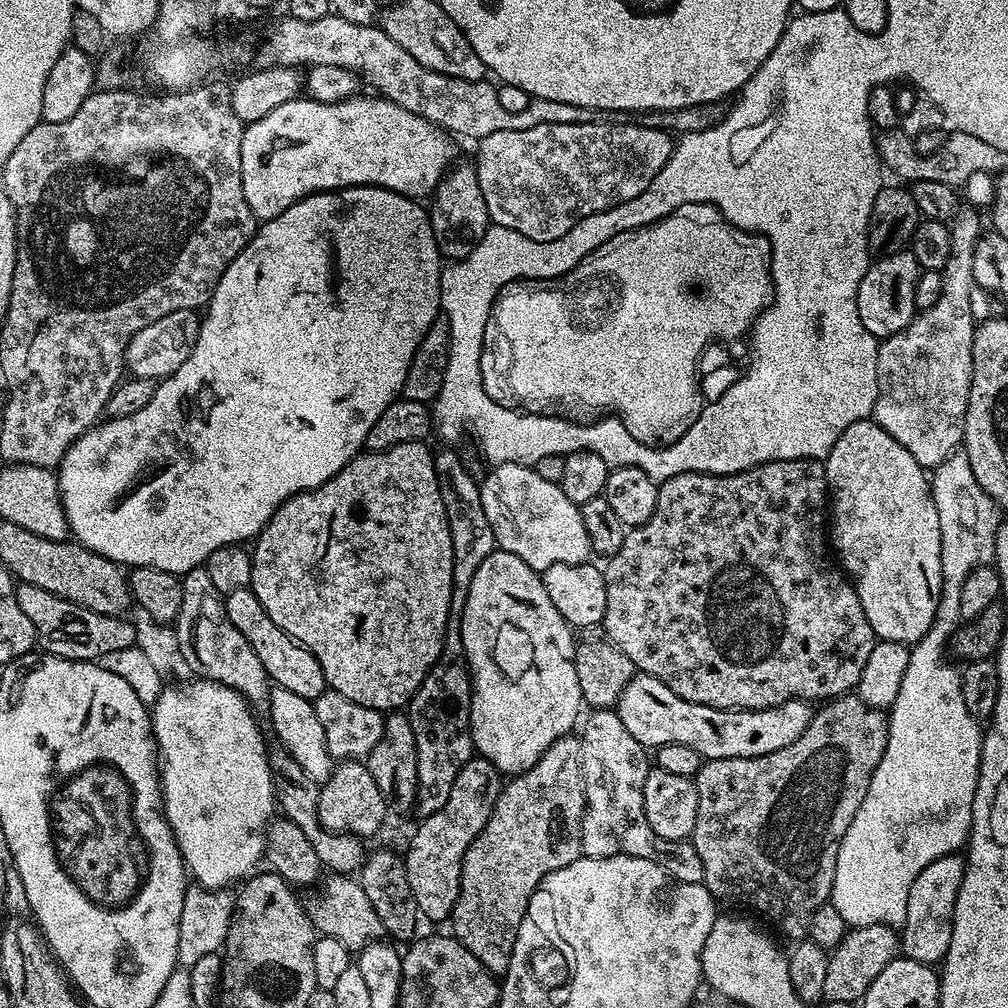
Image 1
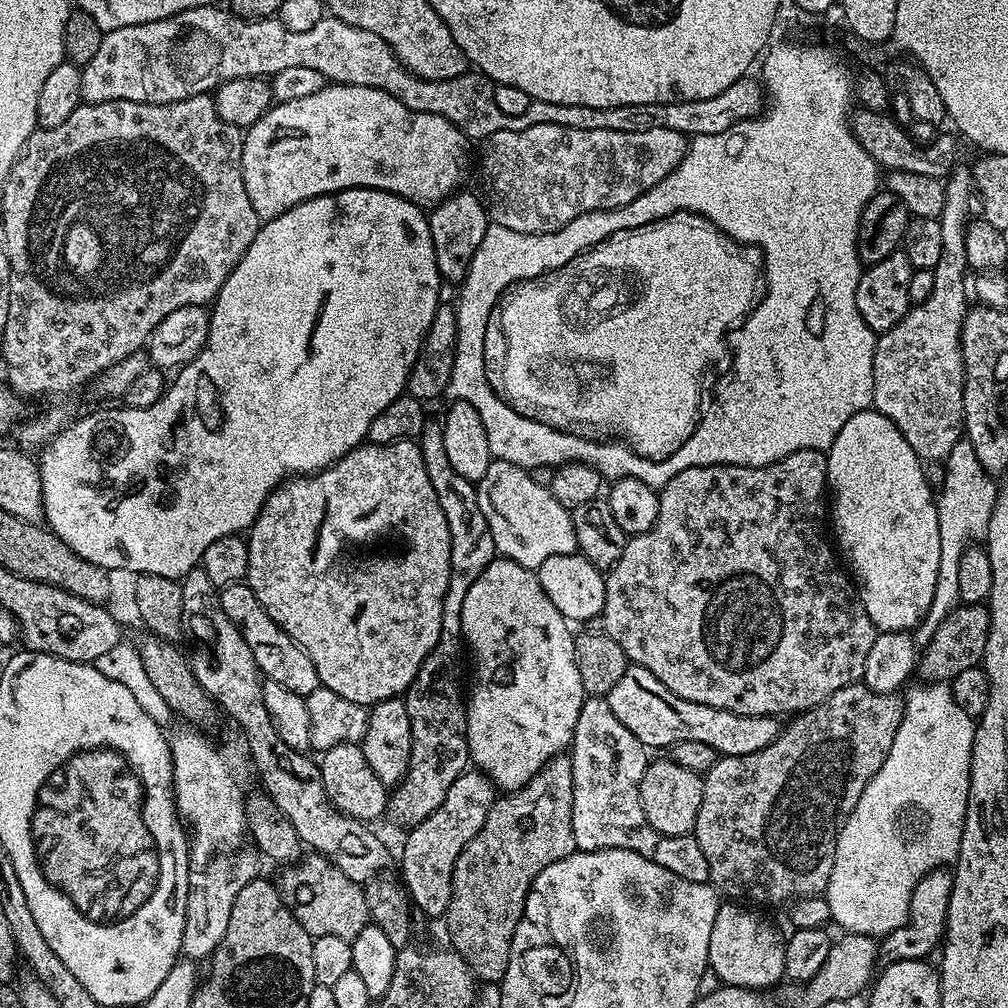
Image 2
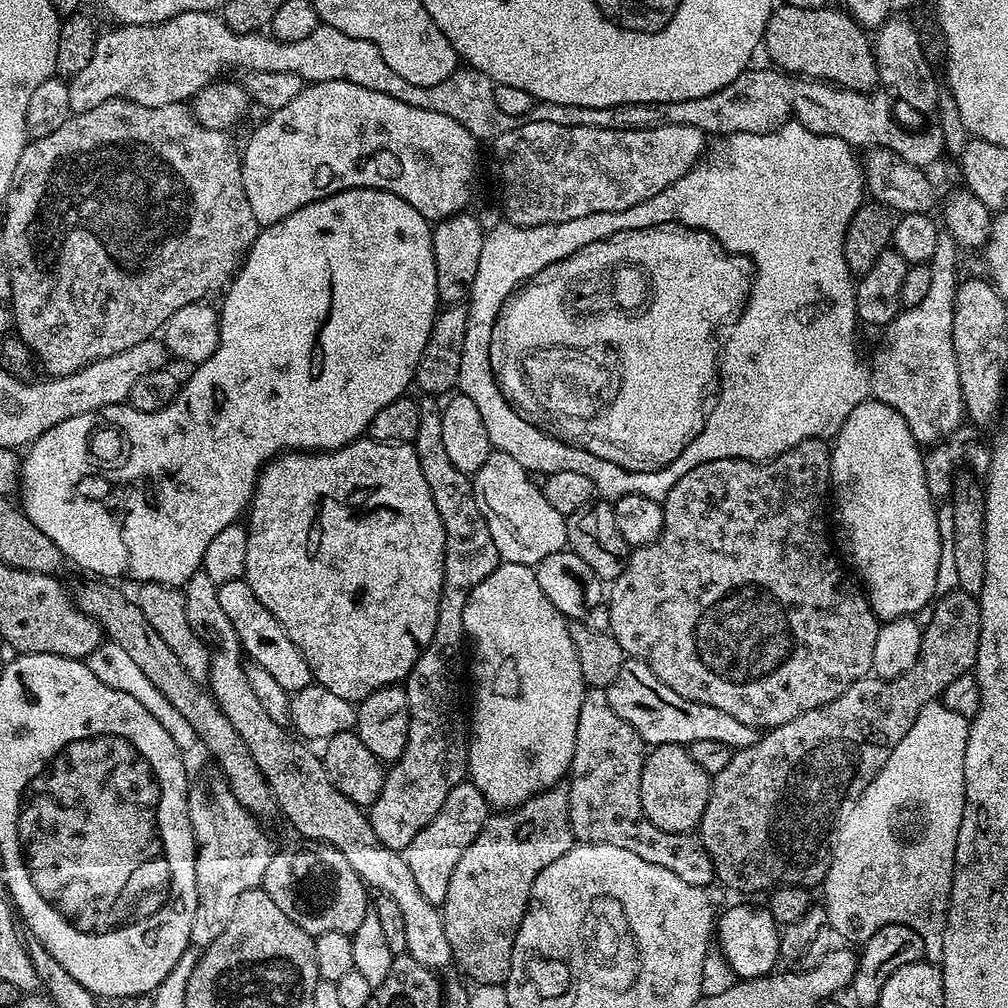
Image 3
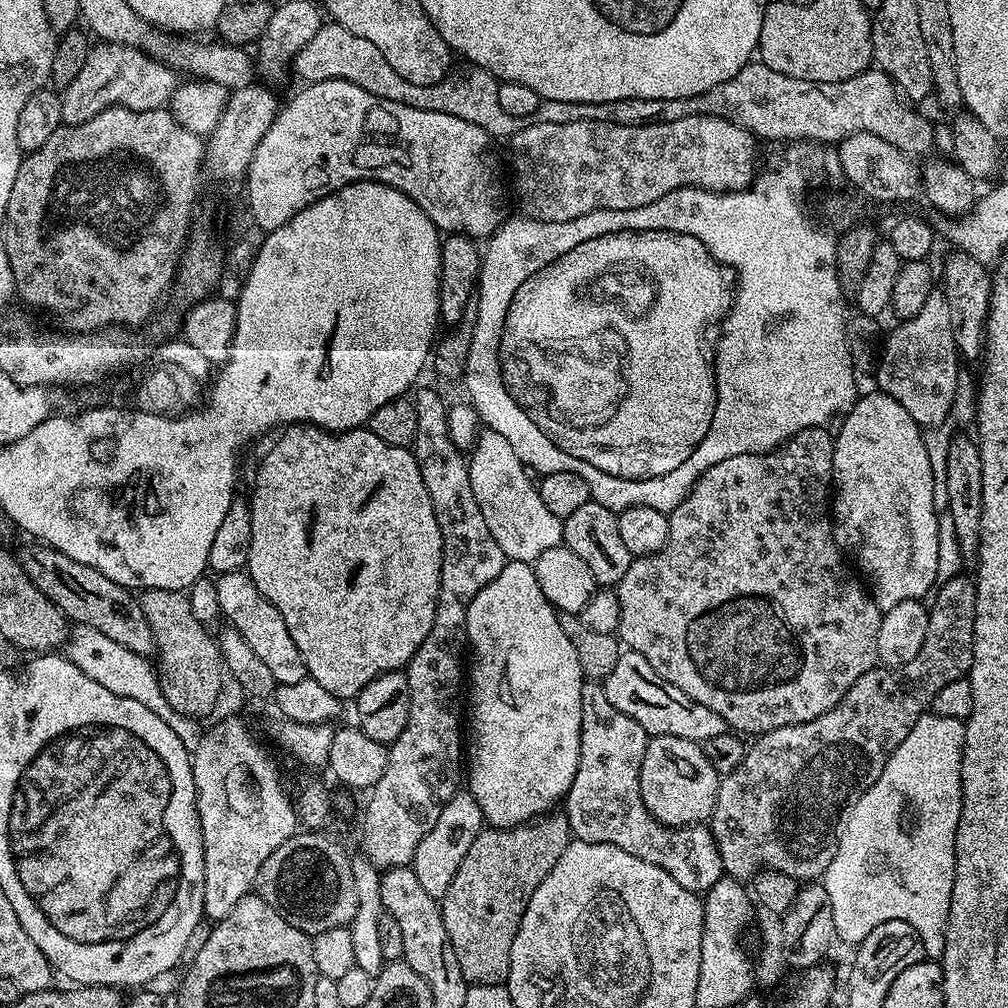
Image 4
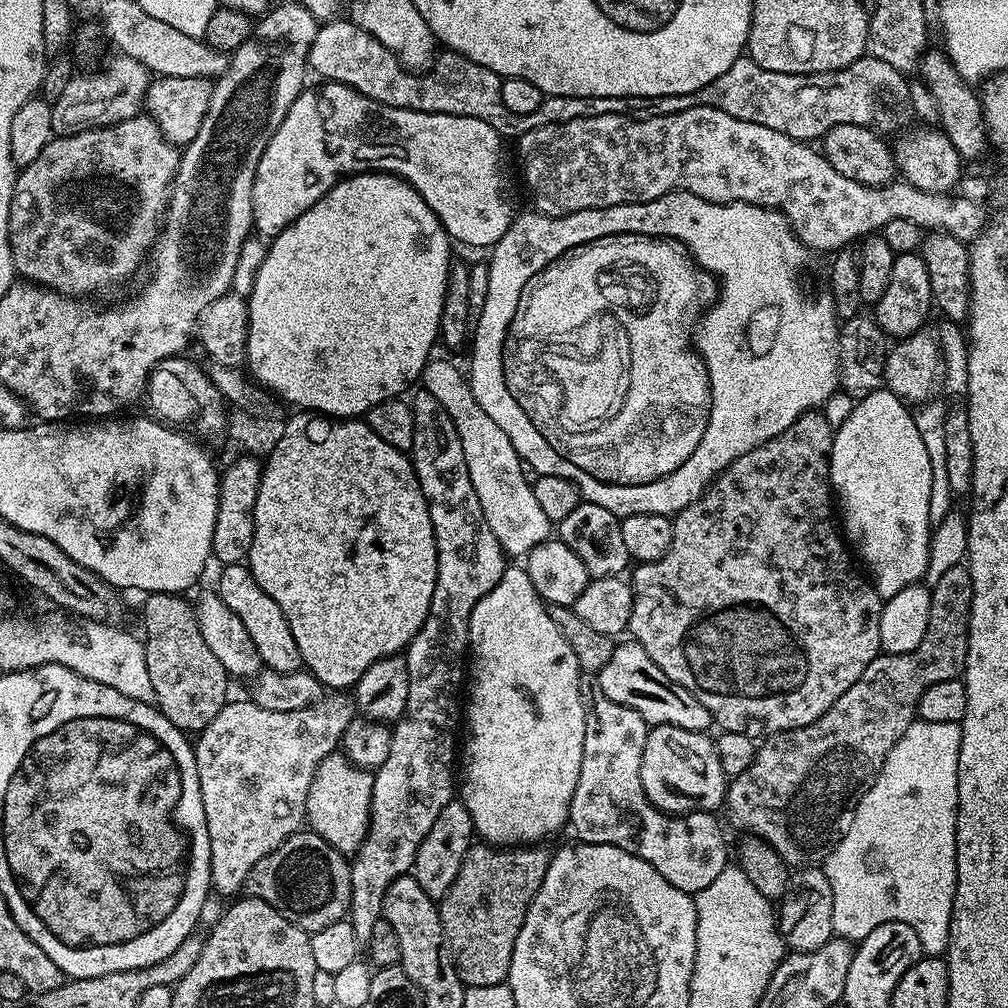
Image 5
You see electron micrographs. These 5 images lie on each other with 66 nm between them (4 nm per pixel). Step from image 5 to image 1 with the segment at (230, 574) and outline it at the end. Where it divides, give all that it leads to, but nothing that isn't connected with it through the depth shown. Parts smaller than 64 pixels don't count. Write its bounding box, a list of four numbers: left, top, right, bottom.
[223,587,328,702]

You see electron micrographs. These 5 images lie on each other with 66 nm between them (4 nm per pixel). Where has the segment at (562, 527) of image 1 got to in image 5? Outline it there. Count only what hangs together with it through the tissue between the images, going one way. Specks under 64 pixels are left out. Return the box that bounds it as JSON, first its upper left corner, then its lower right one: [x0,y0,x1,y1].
[421,359,552,556]

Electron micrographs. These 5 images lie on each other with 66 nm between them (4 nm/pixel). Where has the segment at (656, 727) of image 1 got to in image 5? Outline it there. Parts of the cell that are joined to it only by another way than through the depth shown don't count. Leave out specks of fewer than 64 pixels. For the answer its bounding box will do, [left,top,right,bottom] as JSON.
[598,643,714,732]

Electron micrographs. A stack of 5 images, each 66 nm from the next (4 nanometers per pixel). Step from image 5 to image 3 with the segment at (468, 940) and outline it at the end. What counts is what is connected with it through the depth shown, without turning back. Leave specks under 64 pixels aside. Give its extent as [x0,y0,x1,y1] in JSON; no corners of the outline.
[442,786,573,985]

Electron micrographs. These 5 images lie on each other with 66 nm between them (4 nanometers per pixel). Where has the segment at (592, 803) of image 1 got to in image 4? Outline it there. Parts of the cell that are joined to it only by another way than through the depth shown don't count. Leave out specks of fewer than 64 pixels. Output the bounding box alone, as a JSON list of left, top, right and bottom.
[562,679,724,894]

